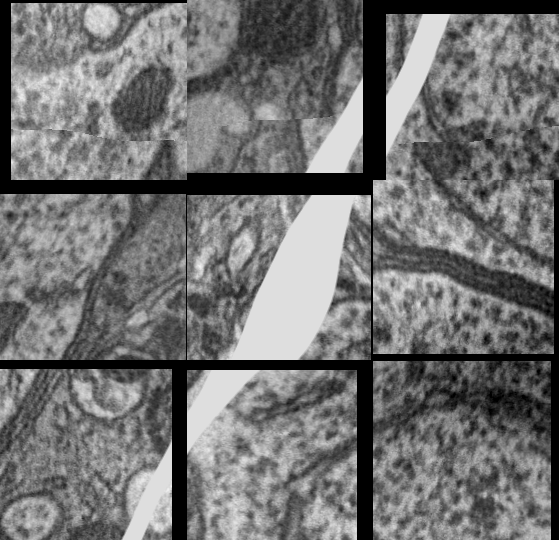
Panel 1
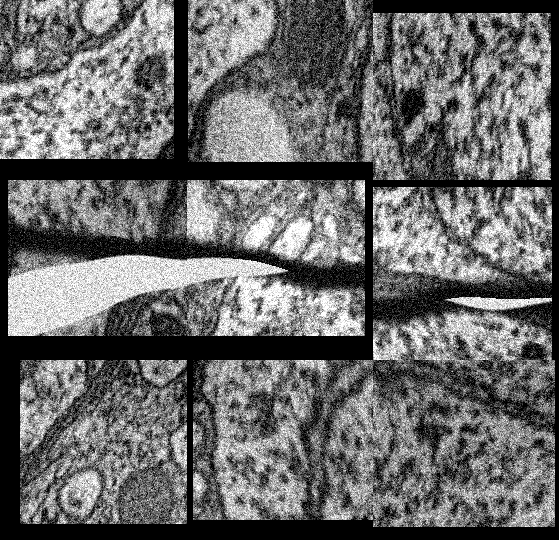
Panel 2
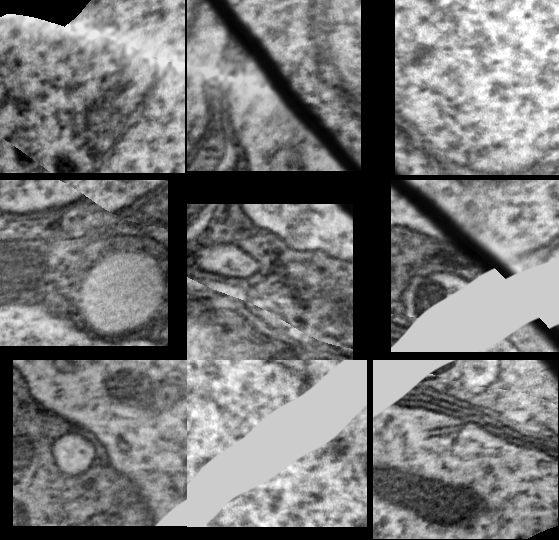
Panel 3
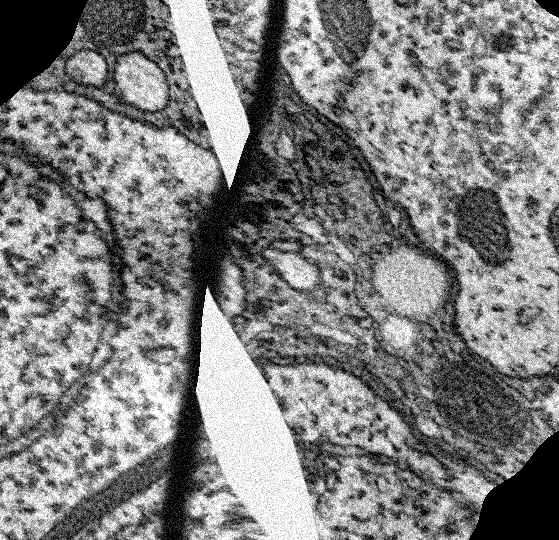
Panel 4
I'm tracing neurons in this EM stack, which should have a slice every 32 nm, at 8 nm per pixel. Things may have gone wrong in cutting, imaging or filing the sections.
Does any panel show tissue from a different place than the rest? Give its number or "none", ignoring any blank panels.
none

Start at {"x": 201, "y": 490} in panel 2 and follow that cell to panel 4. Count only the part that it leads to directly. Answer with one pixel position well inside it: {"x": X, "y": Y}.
{"x": 89, "y": 66}

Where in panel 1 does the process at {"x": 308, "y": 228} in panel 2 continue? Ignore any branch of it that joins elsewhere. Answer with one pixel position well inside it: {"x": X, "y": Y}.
{"x": 241, "y": 248}

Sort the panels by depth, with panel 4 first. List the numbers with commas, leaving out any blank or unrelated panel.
4, 1, 3, 2

